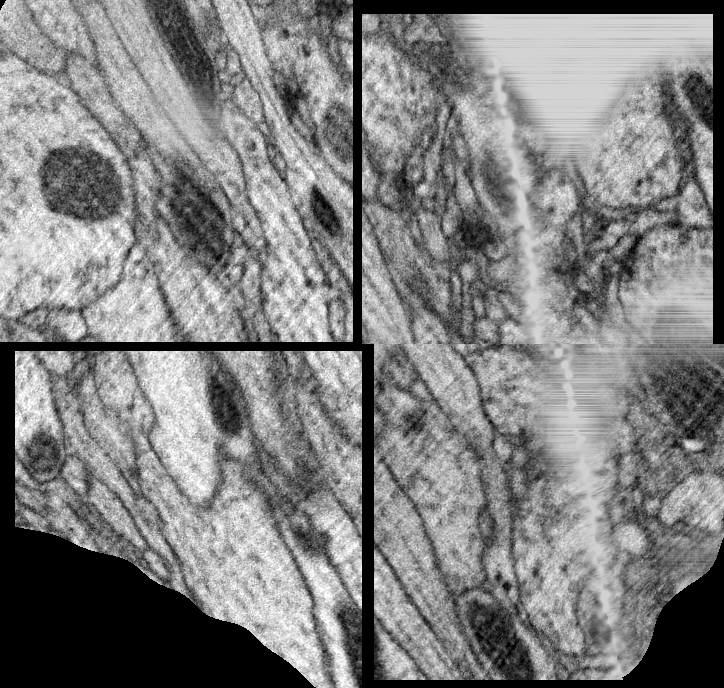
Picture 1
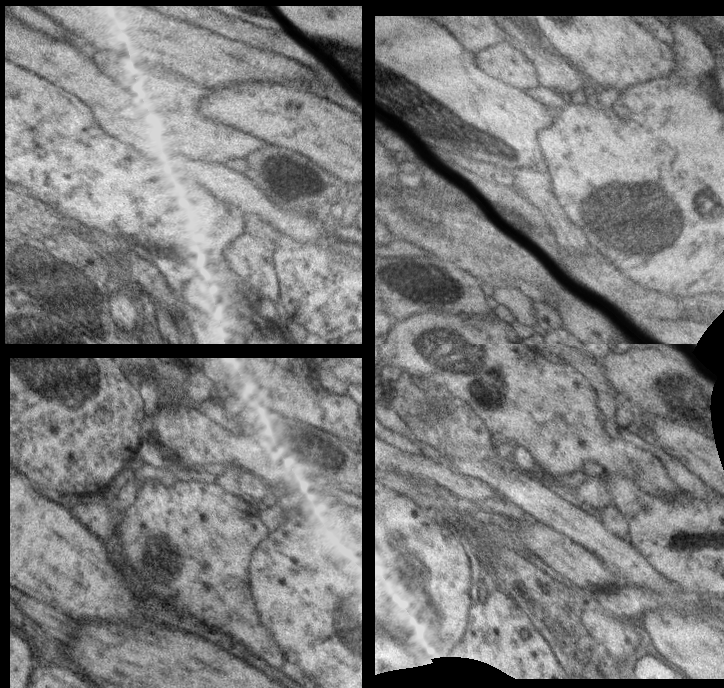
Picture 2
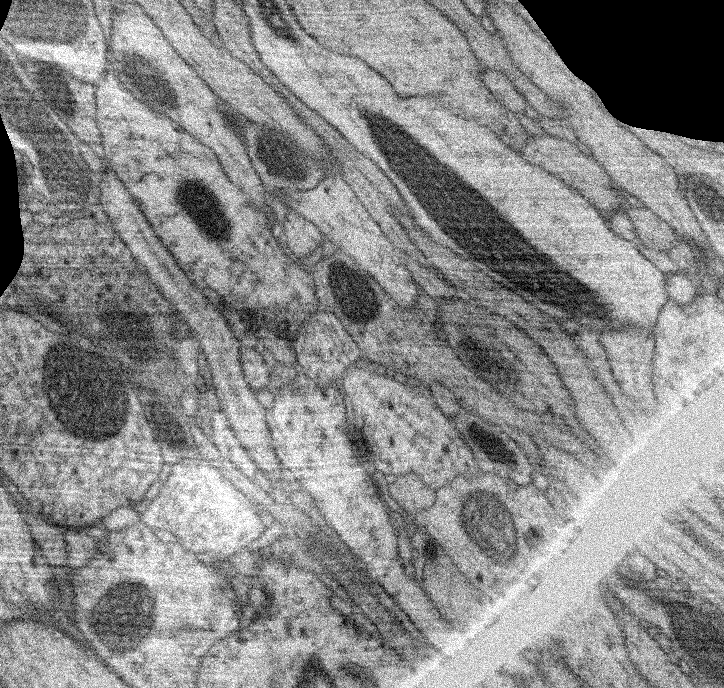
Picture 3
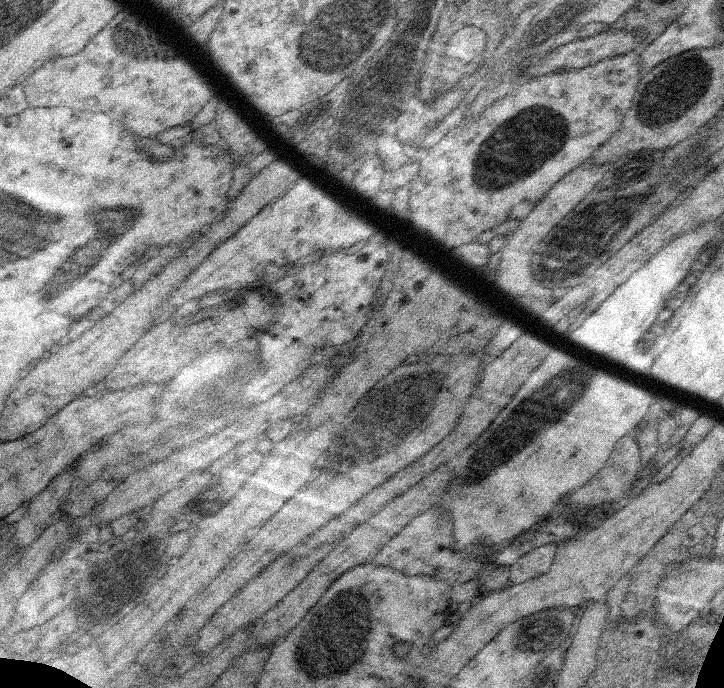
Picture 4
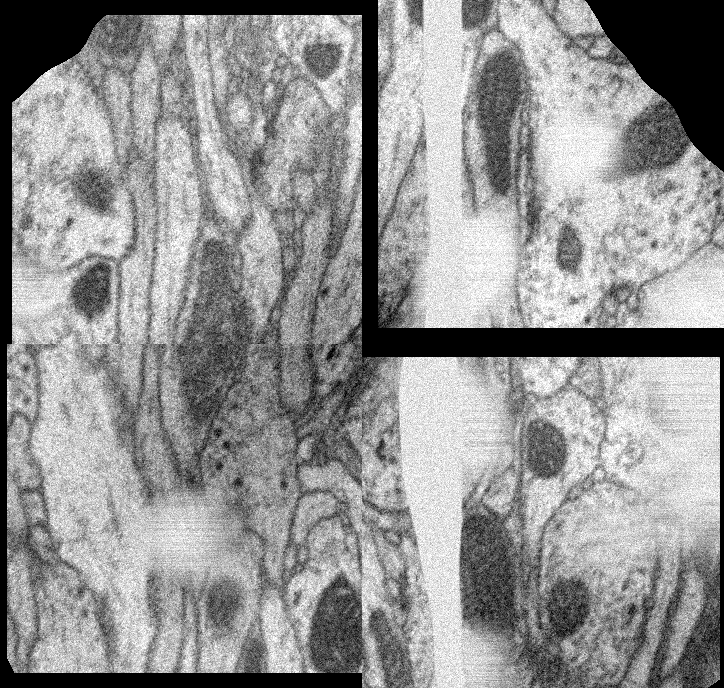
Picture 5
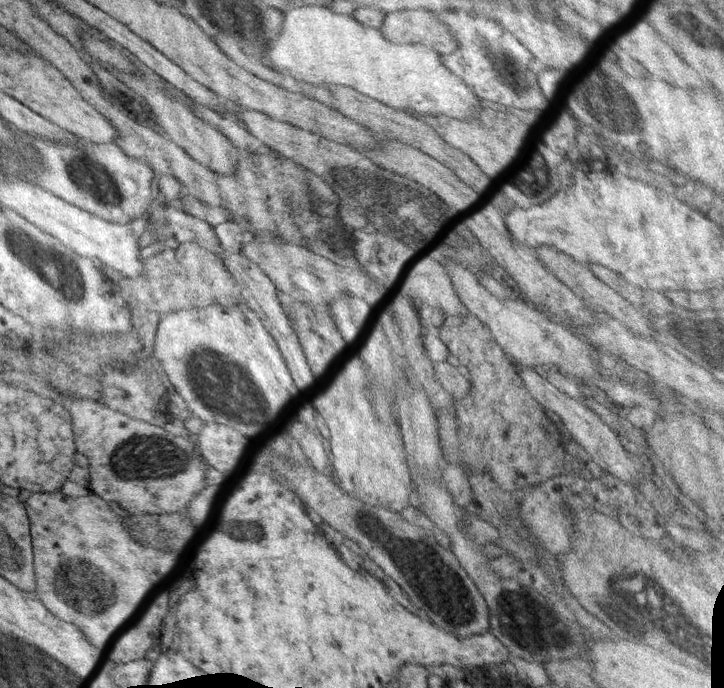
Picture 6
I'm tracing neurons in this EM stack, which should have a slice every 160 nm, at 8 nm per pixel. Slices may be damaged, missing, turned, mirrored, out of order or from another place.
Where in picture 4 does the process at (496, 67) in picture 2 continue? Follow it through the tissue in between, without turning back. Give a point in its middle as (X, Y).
(536, 562)

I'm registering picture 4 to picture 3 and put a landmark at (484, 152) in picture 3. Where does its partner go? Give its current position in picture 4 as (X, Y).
(619, 415)

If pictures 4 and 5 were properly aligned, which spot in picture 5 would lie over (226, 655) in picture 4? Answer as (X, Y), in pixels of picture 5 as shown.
(144, 83)

